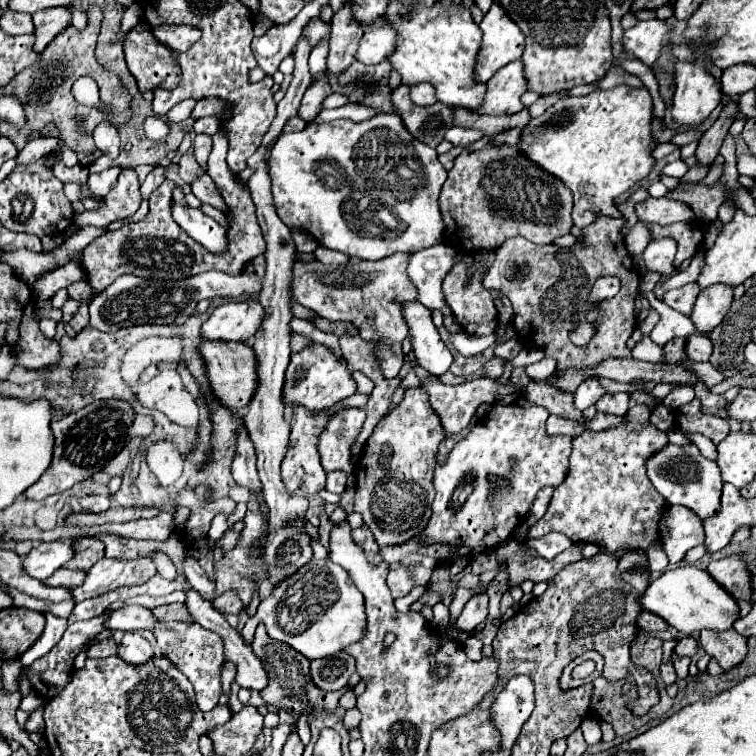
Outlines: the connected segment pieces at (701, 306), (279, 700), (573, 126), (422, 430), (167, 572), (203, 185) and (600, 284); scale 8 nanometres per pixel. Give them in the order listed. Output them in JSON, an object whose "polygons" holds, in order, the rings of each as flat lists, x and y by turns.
{"polygons":[[[717,283,717,287,705,287,705,291,699,293,691,319,701,335,711,333,723,321,733,303,733,291,735,287,721,287,721,283]],[[259,623,257,625,257,631,255,631,255,639,251,643,253,647,253,653,261,659,261,663,265,665,265,671,269,673,269,683,265,689,259,691,259,695,263,697,265,703,269,705,275,705,277,709,285,709,293,715,295,723,293,727,297,727,297,721,299,717,311,709,311,715,317,715,317,713,333,713,339,705,339,697,343,695,343,689,341,691,335,691,335,693,325,693,321,691,313,681,311,681,311,675,309,675,309,659,305,659,299,651,293,651,293,647,285,645,285,643,279,643,275,639,269,639,267,631,265,631,265,625]],[[615,85,607,91,595,89,583,97,557,101,541,117,531,119,523,129,519,147,531,161,557,175,573,191,573,223,583,229,595,219,595,213,621,215,615,199,645,179,657,165,653,151,659,143,651,133,651,121,653,97,649,89,645,85]],[[407,387,403,393,403,401,391,409,381,423,375,427,373,435,367,439,363,447,363,455,355,461,355,501,353,509,363,515,365,525,373,531,377,543,383,545,397,545,405,543,413,535,419,535,431,515,431,503,435,499,435,489,433,489,433,469,437,465,437,447,445,439,441,423,433,409,429,407,427,393,421,387]],[[161,551,153,553,151,555,155,567,157,567,157,573,161,573,161,577,165,579,177,579,177,567,173,567,173,563,169,563,169,557,167,555,161,555]],[[203,175,201,179,193,181,193,183,191,183,191,189,193,189,193,195,195,195,201,203,209,203,209,205,213,205,215,209,219,209,219,211,223,211,223,213,229,215,229,207,227,207,227,203,223,201,221,193,217,191,217,187,215,187,215,183,213,183,213,179,211,179,209,175]],[[615,276,600,277,593,285,593,291,591,291,591,299,595,301,601,301,601,299,607,299,607,297,615,297,621,289,620,280]]]}

